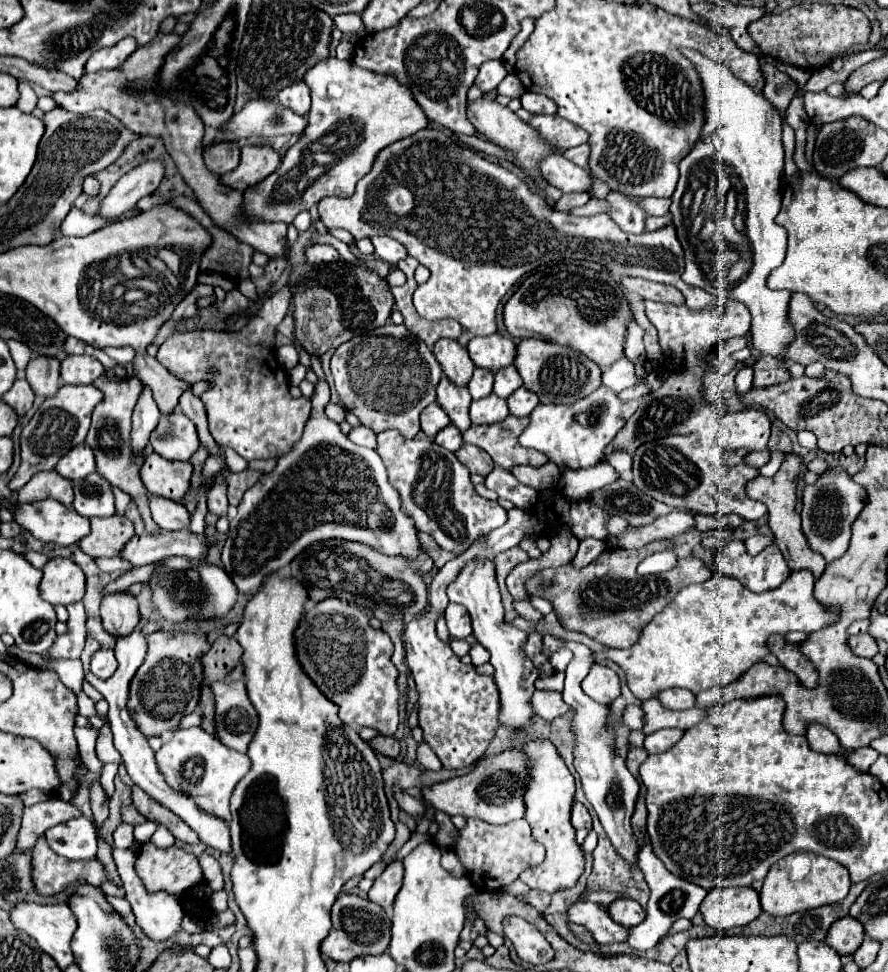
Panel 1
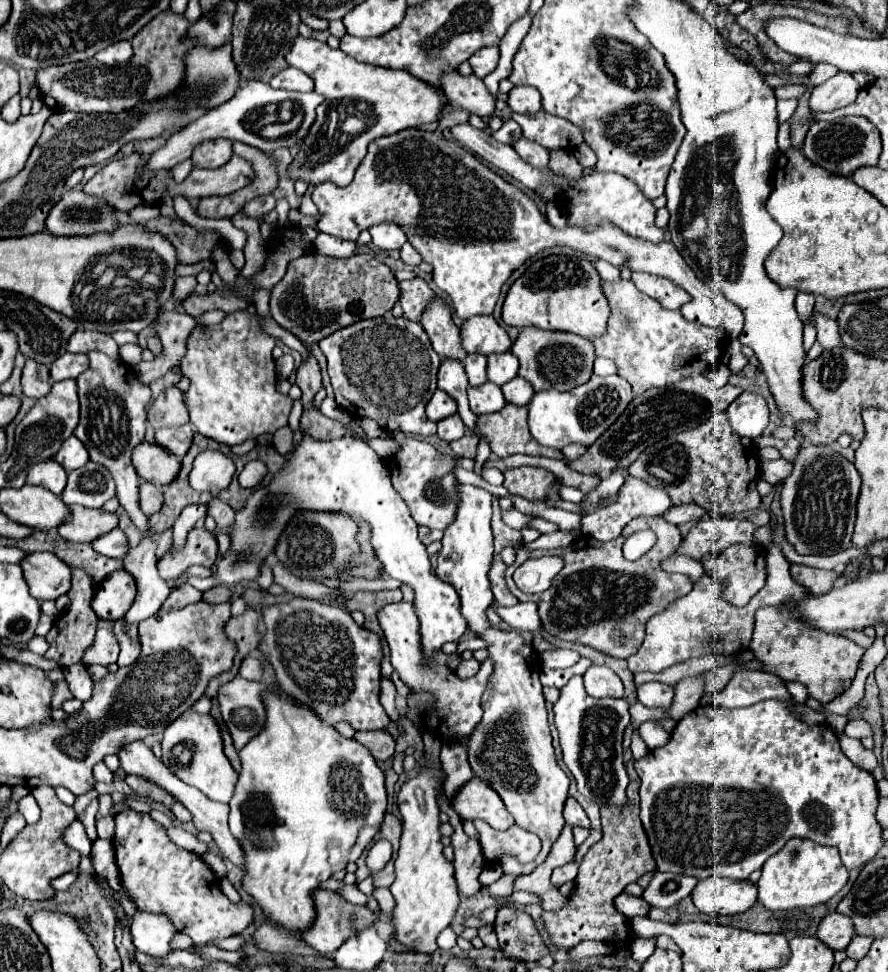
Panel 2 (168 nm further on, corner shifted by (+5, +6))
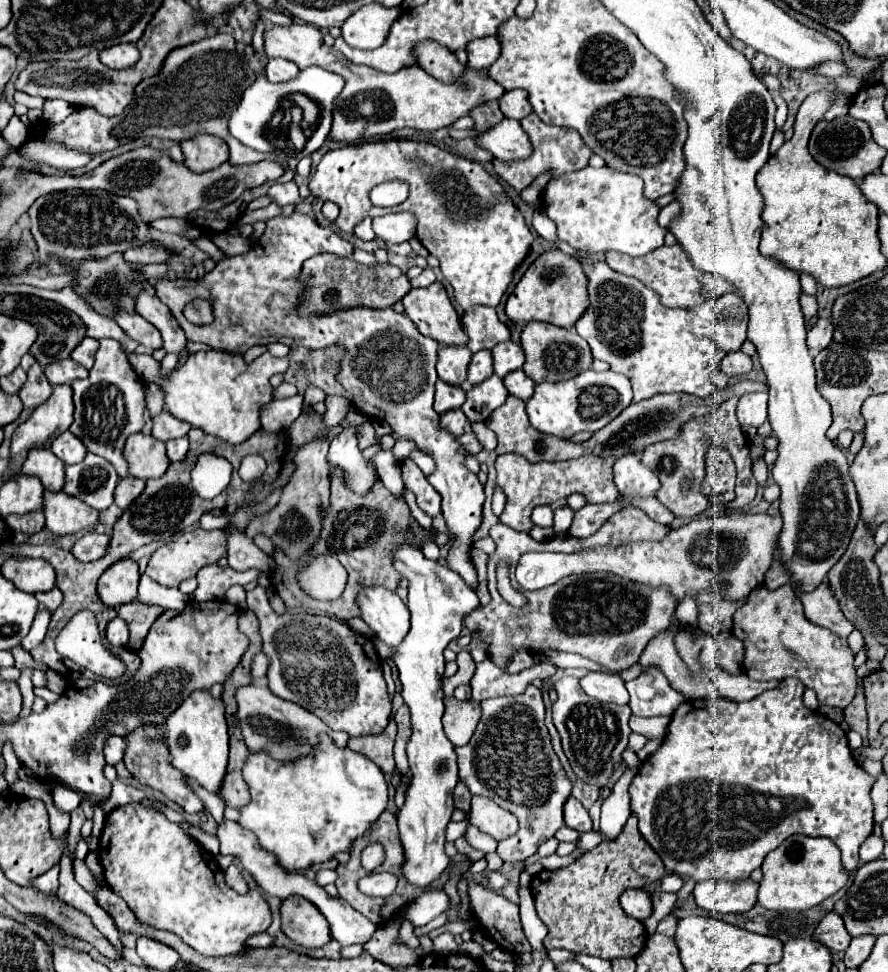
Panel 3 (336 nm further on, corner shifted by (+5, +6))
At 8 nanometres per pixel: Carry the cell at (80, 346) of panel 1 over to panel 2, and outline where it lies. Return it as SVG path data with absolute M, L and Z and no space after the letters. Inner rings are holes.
M76 330L72 336L70 336L70 342L68 342L68 352L82 352L82 354L88 354L92 350L98 350L98 352L104 352L106 356L112 356L114 360L120 360L120 352L118 352L118 344L114 342L112 336L108 334L102 334L102 332L86 332L86 330Z

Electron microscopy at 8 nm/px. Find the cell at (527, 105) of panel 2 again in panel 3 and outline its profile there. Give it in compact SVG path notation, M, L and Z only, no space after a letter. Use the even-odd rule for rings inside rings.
M510 90L510 92L504 92L502 98L498 100L500 104L500 110L506 118L512 118L512 116L520 116L526 118L530 112L532 112L532 106L528 102L528 94L524 90Z

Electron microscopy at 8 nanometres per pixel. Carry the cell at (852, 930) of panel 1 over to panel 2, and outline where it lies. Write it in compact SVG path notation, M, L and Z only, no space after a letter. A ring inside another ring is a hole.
M838 912L824 916L824 920L818 926L818 938L832 950L844 950L850 944L852 936L856 936L852 920L848 920L848 916Z

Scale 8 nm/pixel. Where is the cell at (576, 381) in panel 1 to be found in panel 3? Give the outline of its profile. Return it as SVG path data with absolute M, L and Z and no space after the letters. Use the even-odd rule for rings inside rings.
M528 322L520 336L520 346L526 354L524 372L534 382L560 382L574 378L576 374L592 366L592 354L588 342L582 340L574 330L566 330L548 322Z

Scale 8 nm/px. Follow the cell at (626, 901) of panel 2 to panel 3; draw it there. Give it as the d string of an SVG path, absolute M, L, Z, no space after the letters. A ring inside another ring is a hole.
M626 890L622 896L620 896L620 906L624 908L624 912L636 920L646 920L650 914L652 914L652 898L646 890Z

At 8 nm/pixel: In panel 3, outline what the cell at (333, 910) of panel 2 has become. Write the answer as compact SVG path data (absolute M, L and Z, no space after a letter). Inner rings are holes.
M288 896L282 902L282 932L300 946L318 948L328 944L330 926L322 912L302 896Z

